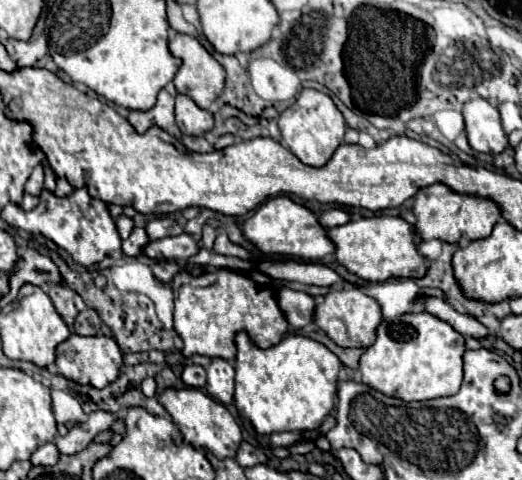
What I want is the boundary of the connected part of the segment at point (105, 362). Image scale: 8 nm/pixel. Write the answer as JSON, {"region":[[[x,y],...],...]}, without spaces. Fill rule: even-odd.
{"region":[[[71,335],[67,341],[63,341],[57,347],[57,373],[67,377],[69,381],[75,381],[79,385],[93,385],[97,389],[107,387],[109,383],[117,381],[123,369],[123,351],[119,349],[117,341],[113,337],[81,337]]]}

